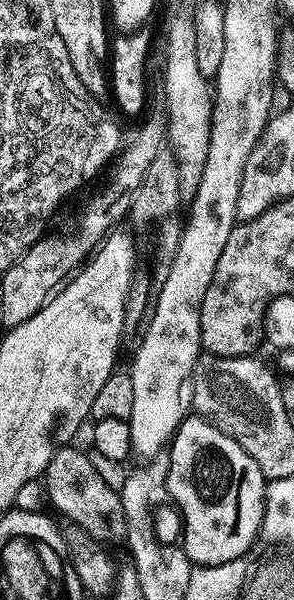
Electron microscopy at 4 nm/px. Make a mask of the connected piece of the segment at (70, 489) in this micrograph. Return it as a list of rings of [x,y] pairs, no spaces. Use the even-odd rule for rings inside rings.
[[[61,446],[54,451],[51,462],[45,468],[43,477],[44,495],[48,503],[53,503],[66,517],[68,523],[77,524],[91,538],[102,542],[109,540],[125,540],[125,511],[121,501],[121,493],[118,489],[107,486],[103,478],[91,466],[89,452],[80,452],[73,446]]]

